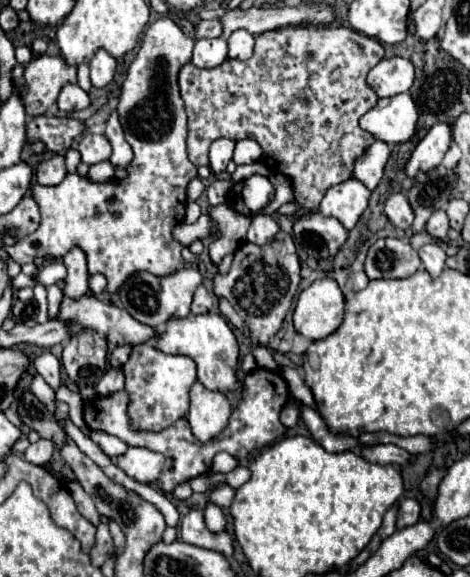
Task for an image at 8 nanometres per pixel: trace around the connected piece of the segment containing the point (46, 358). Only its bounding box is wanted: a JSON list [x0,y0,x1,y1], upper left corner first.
[33,352,61,390]

